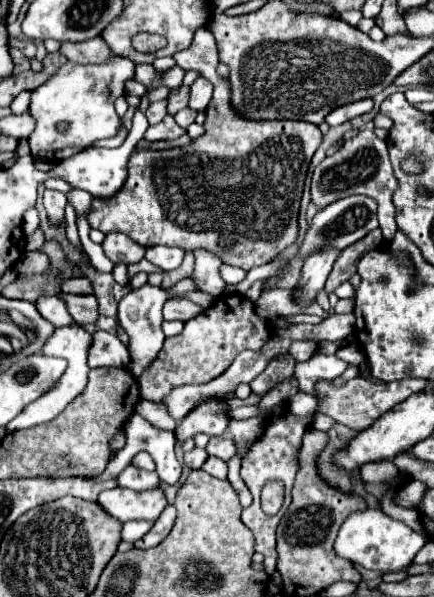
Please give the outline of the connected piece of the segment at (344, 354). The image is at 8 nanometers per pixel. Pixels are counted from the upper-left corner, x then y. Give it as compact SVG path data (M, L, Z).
M345 346L345 348L337 350L337 356L341 360L345 360L347 364L355 364L355 366L359 366L365 360L365 352L361 346Z

